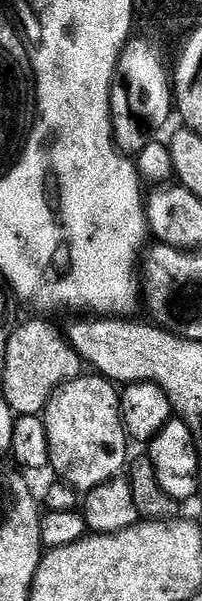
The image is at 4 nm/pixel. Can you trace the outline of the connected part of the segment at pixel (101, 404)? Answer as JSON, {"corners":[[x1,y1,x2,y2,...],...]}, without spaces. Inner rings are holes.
{"corners":[[82,373,61,384,43,412,49,463,70,488,78,487,81,493,118,478,126,470,130,458,131,436,125,430,125,419,121,415,121,396,118,388,113,387,116,387,114,380,100,373]]}

